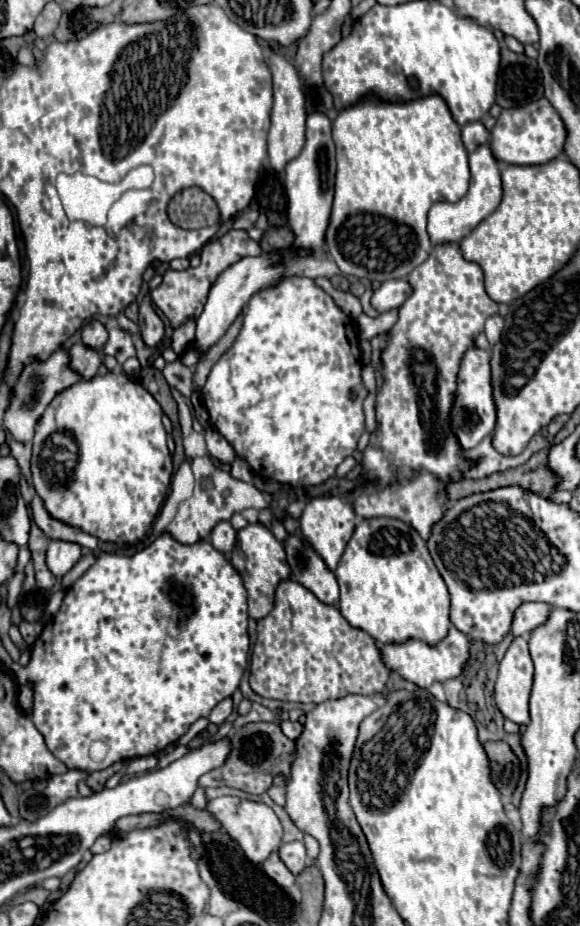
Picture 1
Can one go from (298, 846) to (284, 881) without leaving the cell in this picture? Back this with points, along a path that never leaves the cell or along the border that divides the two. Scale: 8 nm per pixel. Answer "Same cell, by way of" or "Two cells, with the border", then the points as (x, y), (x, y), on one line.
Two cells, with the border (278, 850), (280, 859), (284, 861), (286, 867), (288, 867), (288, 869), (294, 875)

